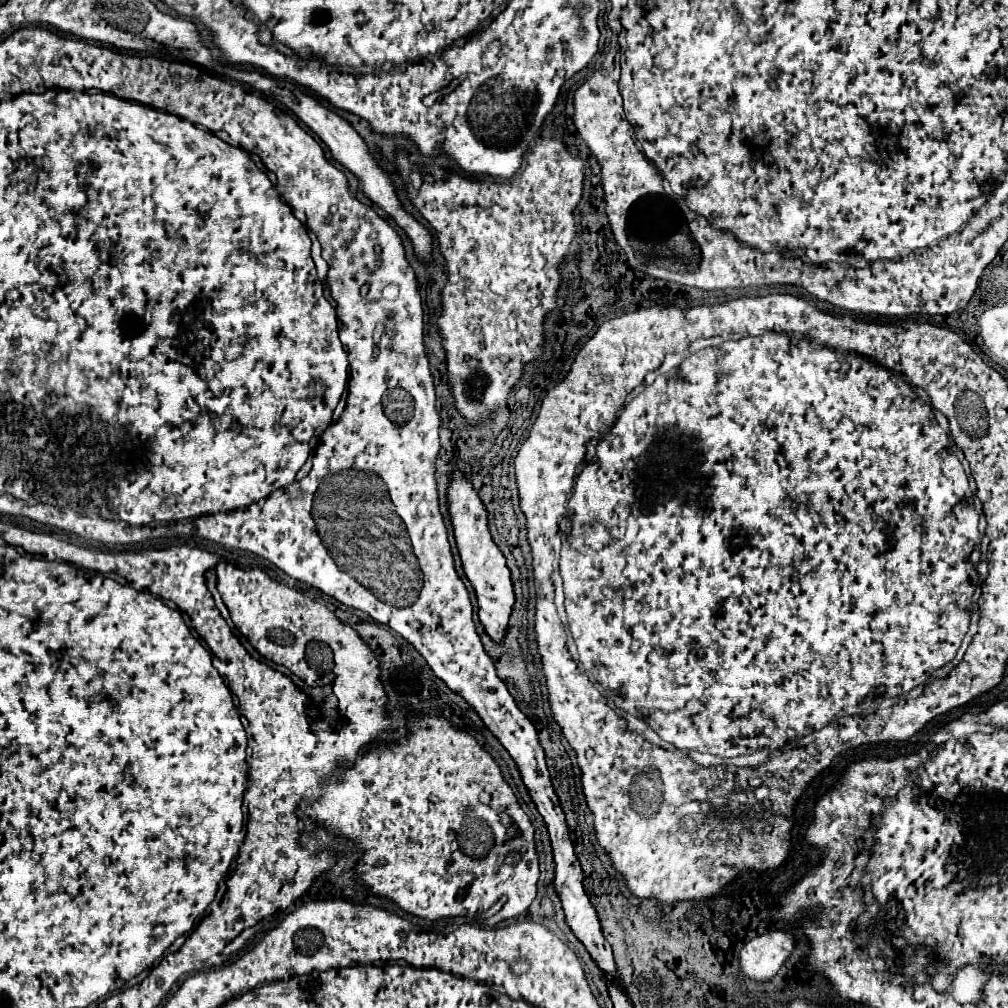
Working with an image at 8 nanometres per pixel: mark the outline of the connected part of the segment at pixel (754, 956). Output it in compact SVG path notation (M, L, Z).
M767 931L741 949L741 969L747 977L763 983L773 977L795 949L795 937L787 931Z

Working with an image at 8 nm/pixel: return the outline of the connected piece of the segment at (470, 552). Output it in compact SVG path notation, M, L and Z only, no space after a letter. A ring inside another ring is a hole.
M459 471L453 473L453 481L449 485L449 513L455 527L455 539L457 539L459 555L463 561L463 571L467 579L471 581L477 595L479 619L485 625L485 631L499 643L505 637L507 621L515 603L513 583L509 577L509 569L505 567L505 557L495 545L495 541L491 539L489 527L487 527L485 505L477 497L477 491L473 489L473 485Z

